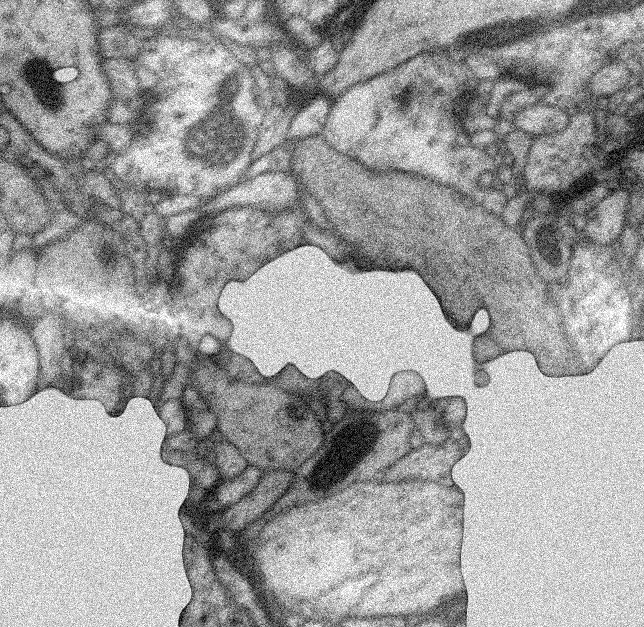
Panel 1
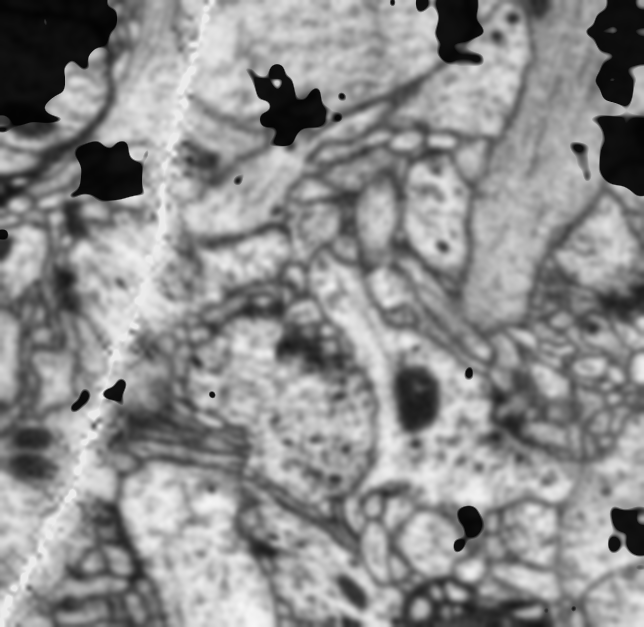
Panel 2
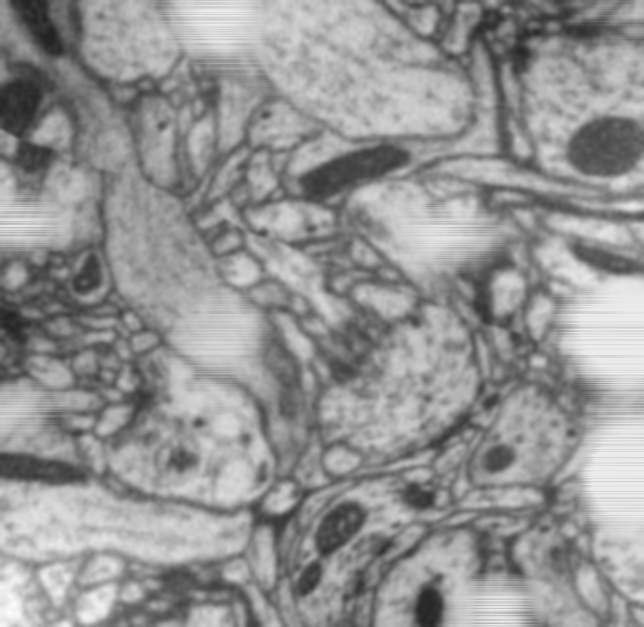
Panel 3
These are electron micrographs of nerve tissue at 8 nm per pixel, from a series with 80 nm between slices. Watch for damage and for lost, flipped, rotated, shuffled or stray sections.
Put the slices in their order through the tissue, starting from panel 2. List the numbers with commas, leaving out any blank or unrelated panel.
2, 3, 1

